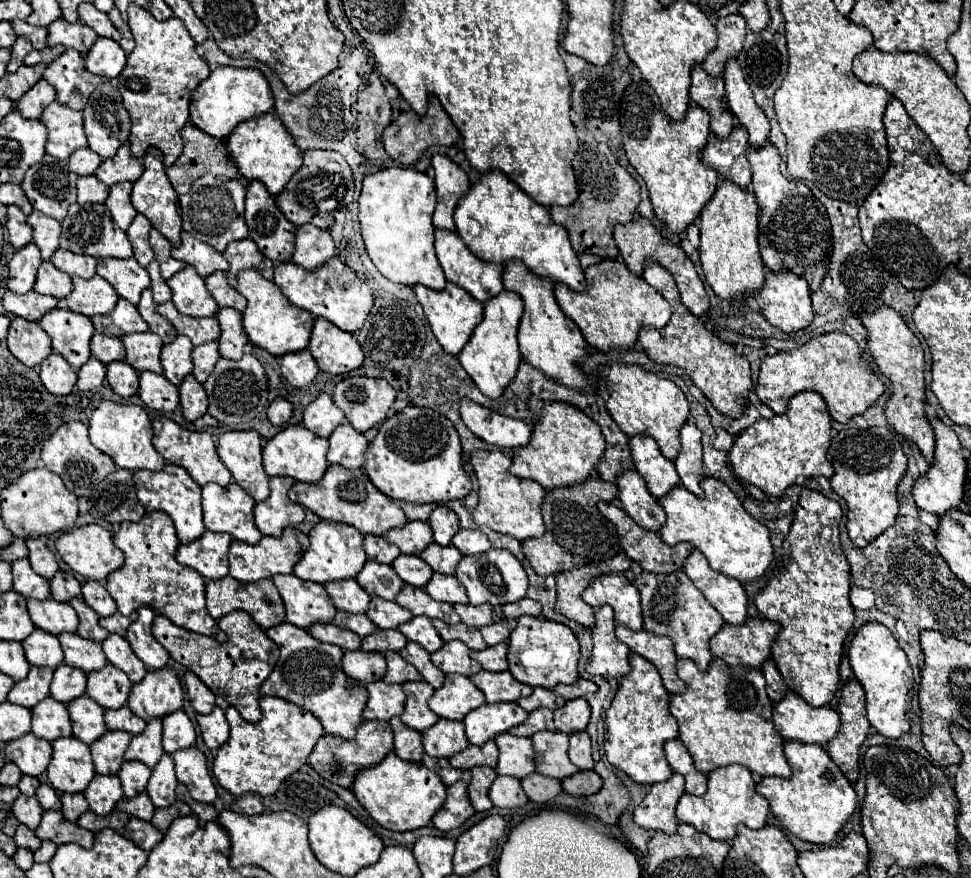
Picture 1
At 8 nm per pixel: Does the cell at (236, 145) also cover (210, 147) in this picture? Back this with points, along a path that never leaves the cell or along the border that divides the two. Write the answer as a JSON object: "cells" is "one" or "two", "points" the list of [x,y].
{"cells":"two","points":[[225,140],[225,149],[227,155],[229,156],[229,159],[232,159],[233,165],[237,168],[237,171],[239,172],[241,179]]}

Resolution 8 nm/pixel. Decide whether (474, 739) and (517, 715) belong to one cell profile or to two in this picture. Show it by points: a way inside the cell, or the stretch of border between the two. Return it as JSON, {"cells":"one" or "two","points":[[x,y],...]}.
{"cells":"one","points":[[486,735],[501,713],[515,720]]}

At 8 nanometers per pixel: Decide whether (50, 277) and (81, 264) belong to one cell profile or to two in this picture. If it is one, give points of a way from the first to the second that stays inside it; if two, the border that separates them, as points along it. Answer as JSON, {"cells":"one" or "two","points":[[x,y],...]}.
{"cells":"two","points":[[49,261],[57,269],[60,269],[63,273],[67,273],[67,275],[71,276]]}

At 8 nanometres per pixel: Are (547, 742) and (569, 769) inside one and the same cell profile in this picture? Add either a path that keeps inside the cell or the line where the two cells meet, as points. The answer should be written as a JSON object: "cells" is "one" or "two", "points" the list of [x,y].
{"cells":"one","points":[[557,754]]}

